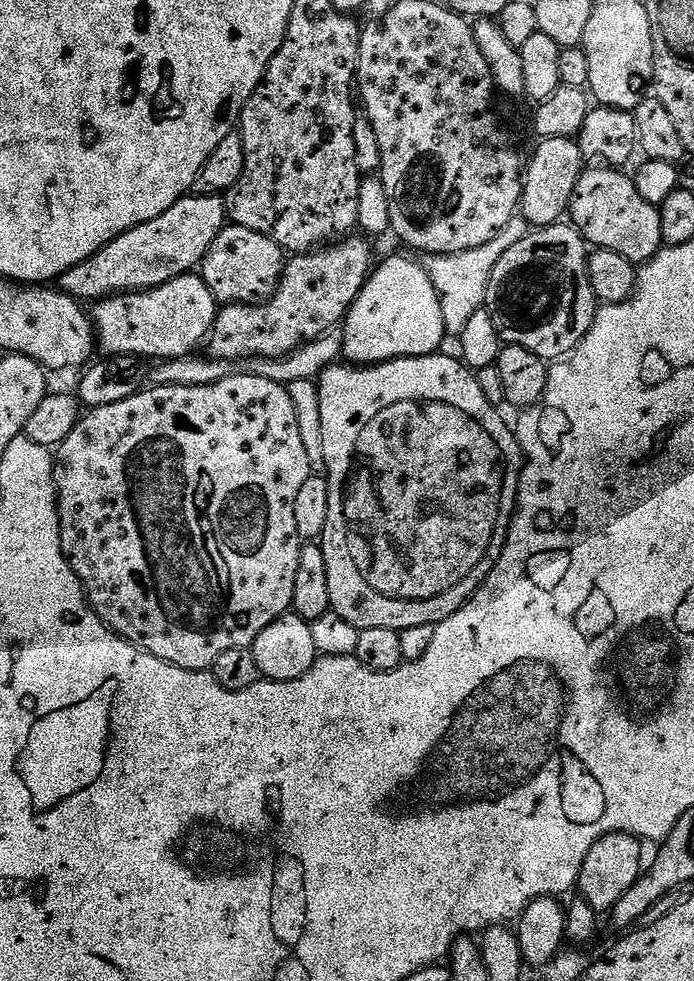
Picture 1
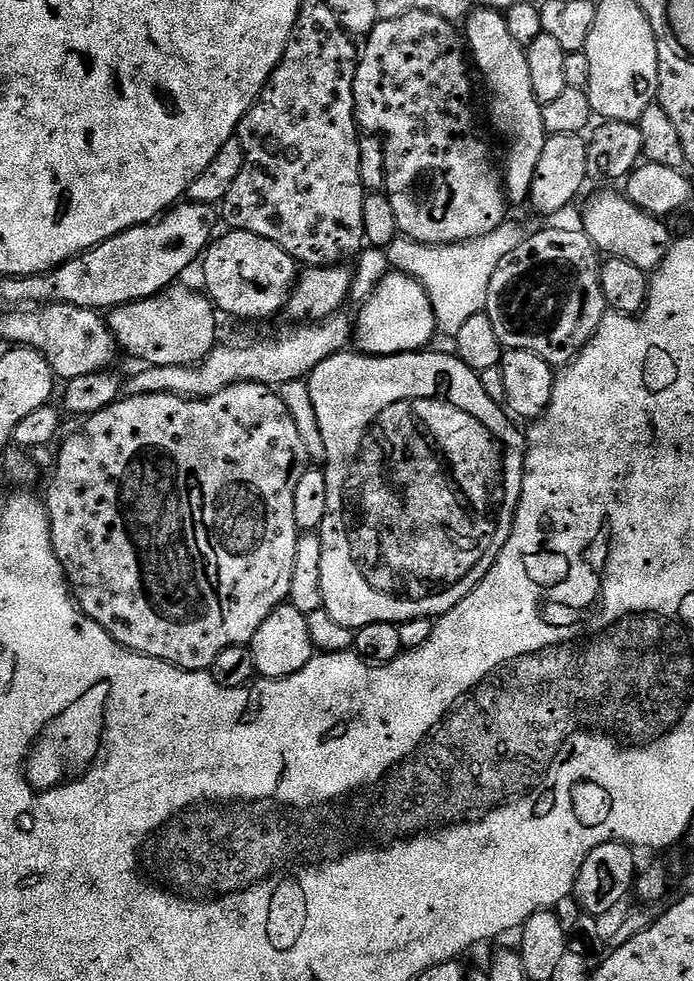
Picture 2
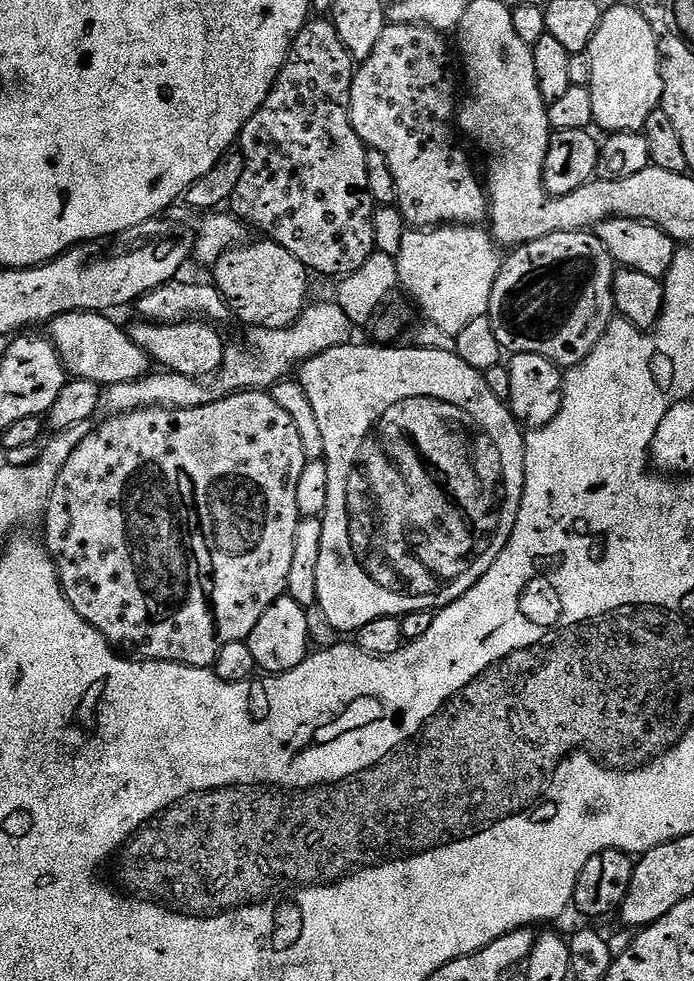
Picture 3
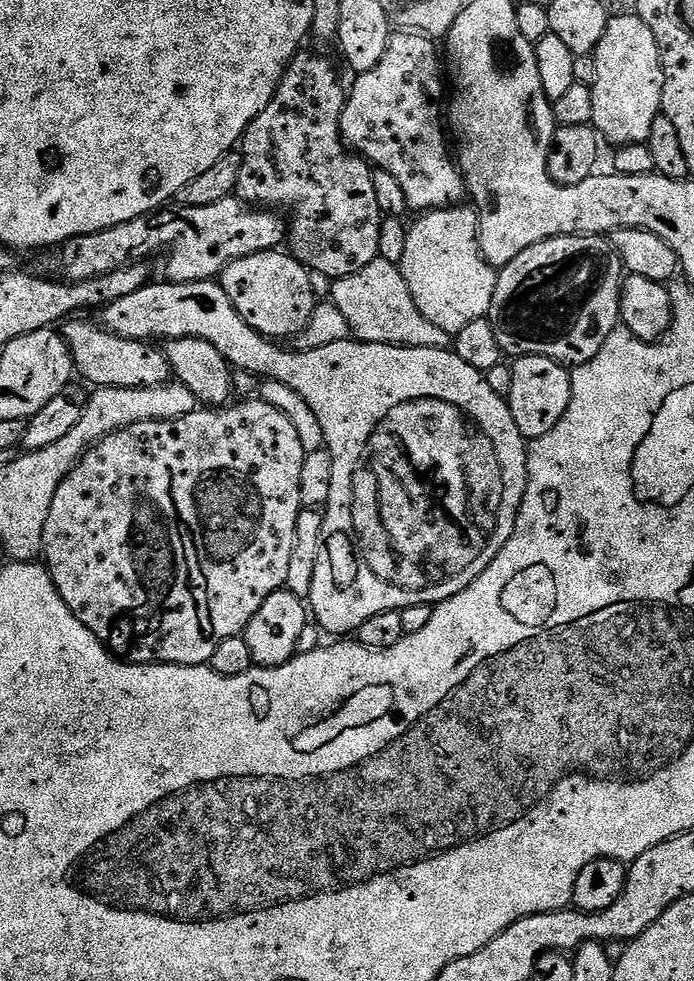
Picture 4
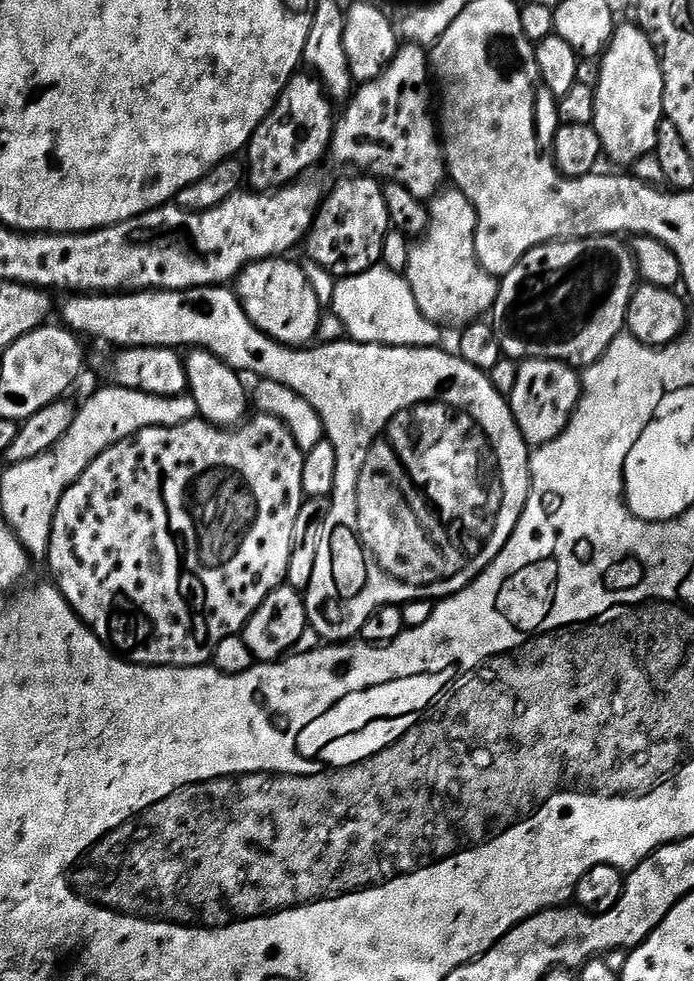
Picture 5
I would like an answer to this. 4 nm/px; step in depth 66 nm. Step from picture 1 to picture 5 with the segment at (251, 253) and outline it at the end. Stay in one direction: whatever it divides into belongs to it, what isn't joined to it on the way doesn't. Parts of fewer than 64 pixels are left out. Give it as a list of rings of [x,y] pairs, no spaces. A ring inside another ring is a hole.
[[[292,258],[259,260],[246,265],[234,281],[234,291],[240,300],[240,305],[244,307],[244,312],[250,318],[250,322],[254,322],[254,326],[258,326],[258,330],[262,330],[280,344],[287,344],[289,348],[302,348],[311,345],[317,339],[322,305],[318,302],[318,294],[314,294],[314,286],[310,286],[303,267],[288,259]]]

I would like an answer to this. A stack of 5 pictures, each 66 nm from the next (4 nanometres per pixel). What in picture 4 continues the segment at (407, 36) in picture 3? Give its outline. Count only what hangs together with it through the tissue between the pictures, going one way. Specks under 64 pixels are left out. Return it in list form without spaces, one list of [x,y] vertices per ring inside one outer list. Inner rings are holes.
[[[393,31],[388,40],[386,54],[382,54],[382,62],[378,62],[374,70],[359,73],[352,88],[350,84],[340,119],[340,133],[344,136],[345,145],[353,153],[363,156],[369,165],[386,170],[393,178],[398,178],[398,186],[402,186],[402,194],[406,194],[409,209],[420,214],[434,208],[451,208],[459,205],[463,201],[460,199],[465,199],[466,196],[464,176],[453,153],[452,156],[448,153],[450,140],[446,135],[445,121],[442,119],[442,101],[446,96],[446,72],[442,67],[441,49],[439,52],[436,44],[437,41],[433,37],[424,36],[420,32]]]

